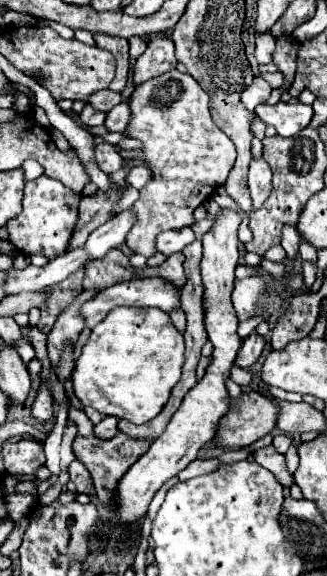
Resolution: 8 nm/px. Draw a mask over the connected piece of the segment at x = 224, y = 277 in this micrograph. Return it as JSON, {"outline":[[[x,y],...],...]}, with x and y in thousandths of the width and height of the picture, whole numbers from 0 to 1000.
{"outline":[[[679,363],[679,370],[661,377],[661,391],[654,398],[642,398],[636,405],[624,405],[618,411],[618,425],[624,425],[624,446],[618,446],[618,491],[630,498],[624,505],[624,557],[630,557],[630,575],[636,575],[636,592],[654,599],[654,609],[648,609],[648,630],[636,634],[630,641],[630,651],[599,665],[599,672],[587,672],[557,703],[544,707],[544,714],[532,717],[532,724],[520,727],[508,748],[489,755],[489,762],[477,762],[465,769],[465,776],[391,814],[391,821],[379,825],[379,832],[367,832],[361,839],[361,852],[355,852],[355,863],[361,863],[361,894],[343,898],[343,908],[373,908],[373,911],[404,911],[416,901],[434,901],[446,891],[453,891],[453,877],[465,870],[465,863],[477,859],[477,852],[532,825],[544,825],[581,800],[599,797],[606,783],[642,766],[654,762],[654,752],[667,745],[667,734],[673,727],[691,720],[691,714],[703,714],[703,686],[697,686],[697,675],[691,675],[691,661],[703,658],[703,641],[716,637],[716,627],[722,627],[722,616],[728,616],[728,606],[740,599],[740,585],[728,582],[728,550],[722,550],[722,540],[709,533],[709,505],[716,505],[716,467],[728,460],[728,391],[734,391],[734,377],[716,370],[716,366],[697,366],[697,363]]]}

